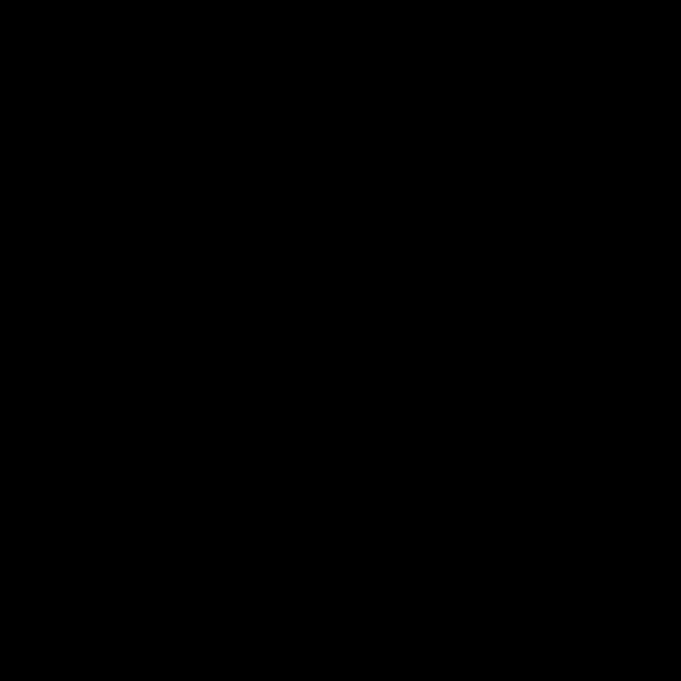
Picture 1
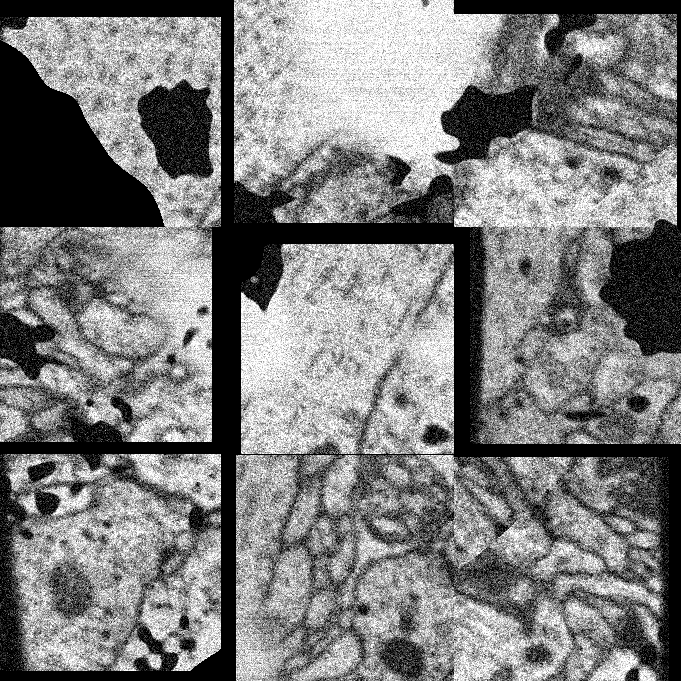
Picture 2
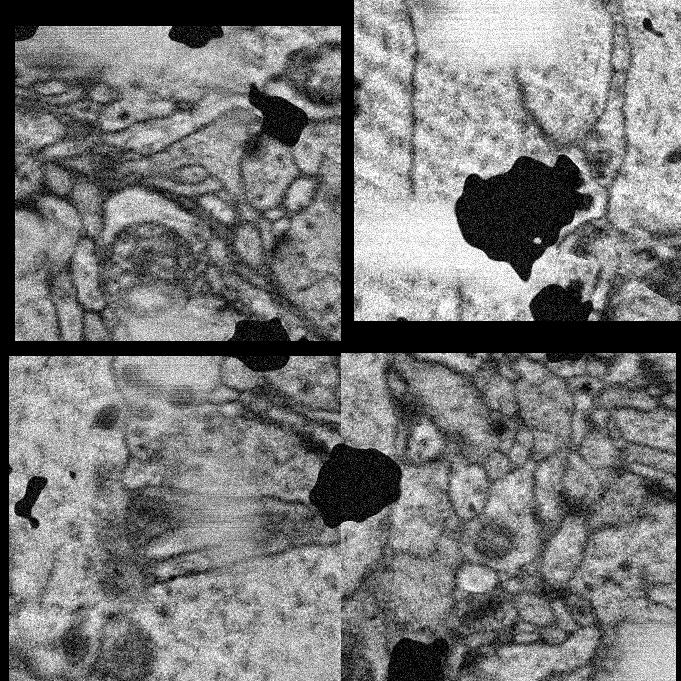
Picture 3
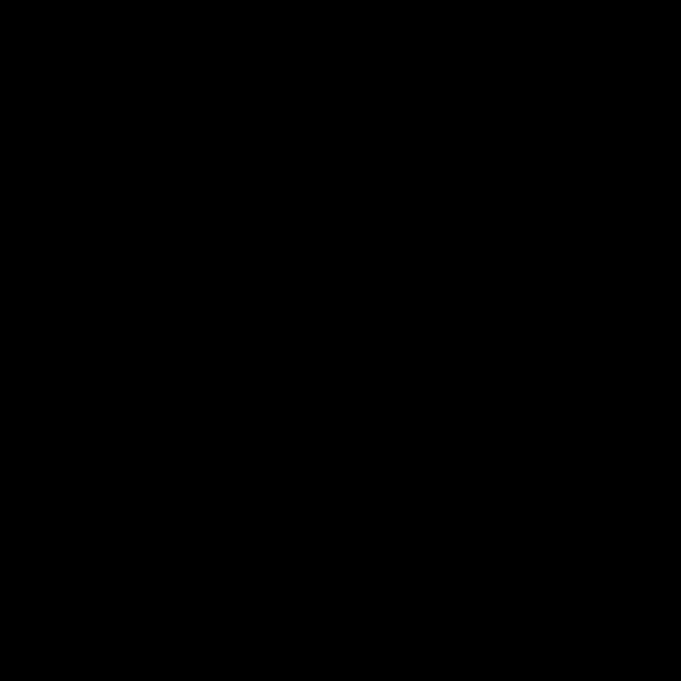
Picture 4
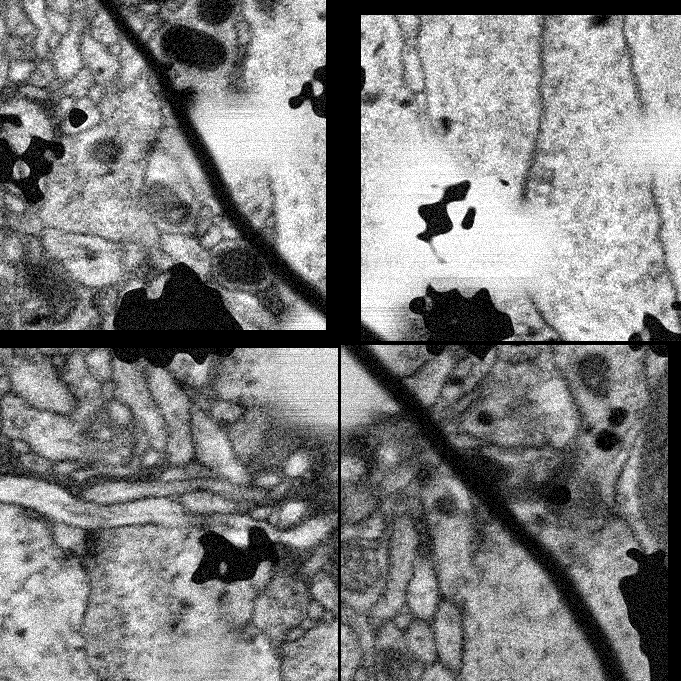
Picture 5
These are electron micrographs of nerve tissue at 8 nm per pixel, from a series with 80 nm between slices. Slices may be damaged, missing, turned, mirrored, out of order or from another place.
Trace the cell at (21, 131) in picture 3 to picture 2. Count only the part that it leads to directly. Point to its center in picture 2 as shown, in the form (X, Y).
(566, 557)

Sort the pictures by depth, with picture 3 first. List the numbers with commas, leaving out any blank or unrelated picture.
3, 2, 5

